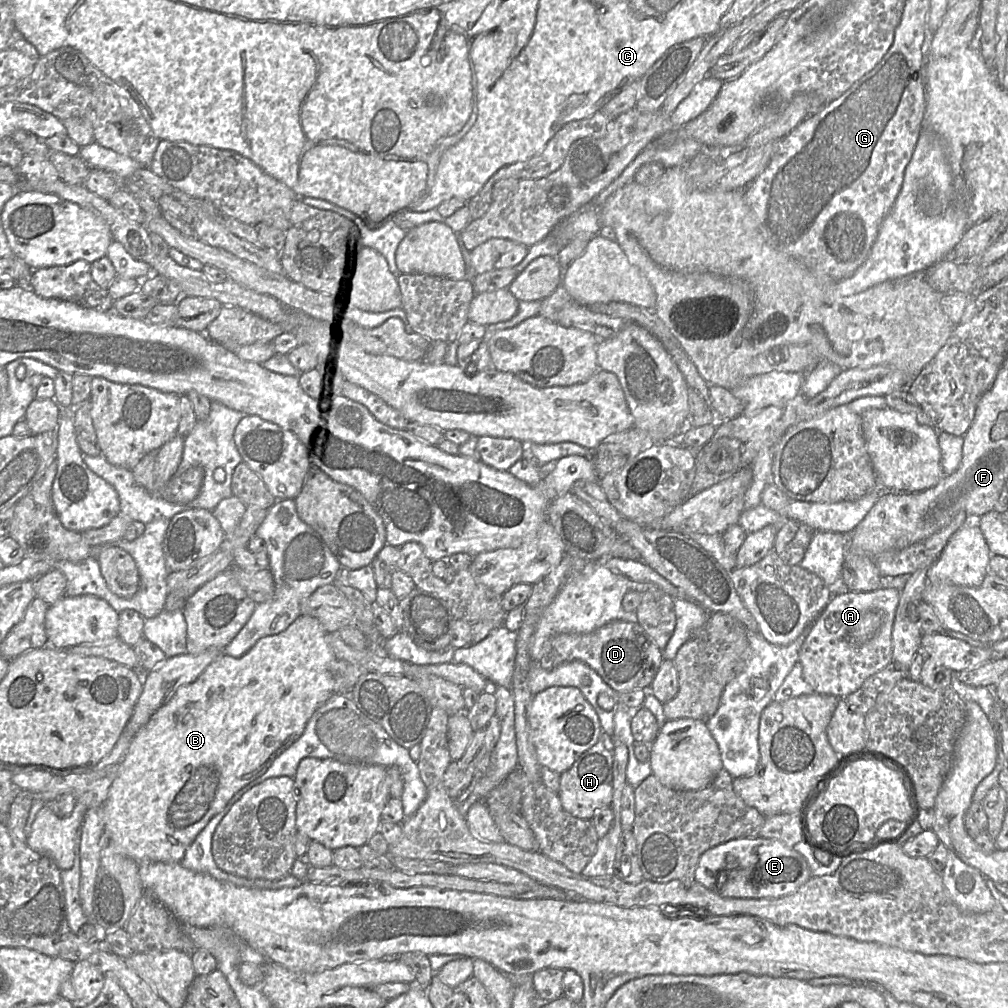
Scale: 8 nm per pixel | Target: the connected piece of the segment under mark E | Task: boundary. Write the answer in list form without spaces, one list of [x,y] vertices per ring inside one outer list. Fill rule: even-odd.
[[[763,837],[732,839],[705,851],[695,881],[726,898],[779,898],[795,892],[812,877],[806,859],[793,848]]]

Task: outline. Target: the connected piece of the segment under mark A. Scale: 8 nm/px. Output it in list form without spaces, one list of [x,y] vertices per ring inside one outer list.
[[[881,588],[872,592],[847,592],[832,597],[810,627],[799,651],[804,680],[815,693],[846,698],[862,687],[863,682],[892,662],[892,631],[901,591]]]

